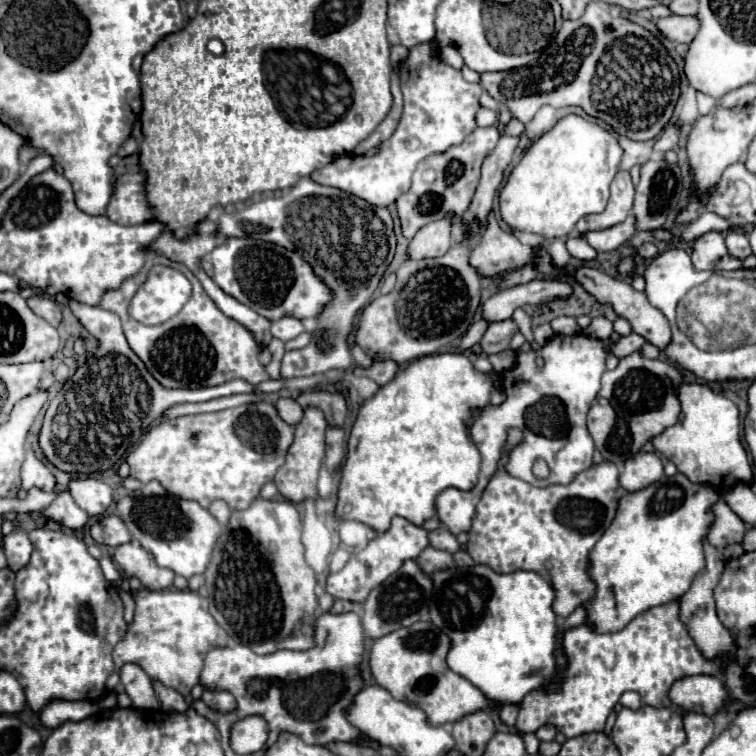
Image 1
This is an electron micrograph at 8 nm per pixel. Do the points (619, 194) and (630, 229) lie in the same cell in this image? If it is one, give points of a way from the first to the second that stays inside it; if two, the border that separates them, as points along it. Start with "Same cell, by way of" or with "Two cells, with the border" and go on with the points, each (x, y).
Two cells, with the border (583, 237), (585, 233), (606, 230), (606, 228), (620, 224), (620, 222), (624, 222), (633, 213)

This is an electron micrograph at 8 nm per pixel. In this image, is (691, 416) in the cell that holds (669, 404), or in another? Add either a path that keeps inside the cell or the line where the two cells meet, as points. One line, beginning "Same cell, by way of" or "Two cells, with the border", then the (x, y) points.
Two cells, with the border (652, 441), (656, 436), (662, 434), (666, 428), (671, 428), (678, 421), (681, 414), (681, 404), (677, 393), (681, 383), (683, 383)

